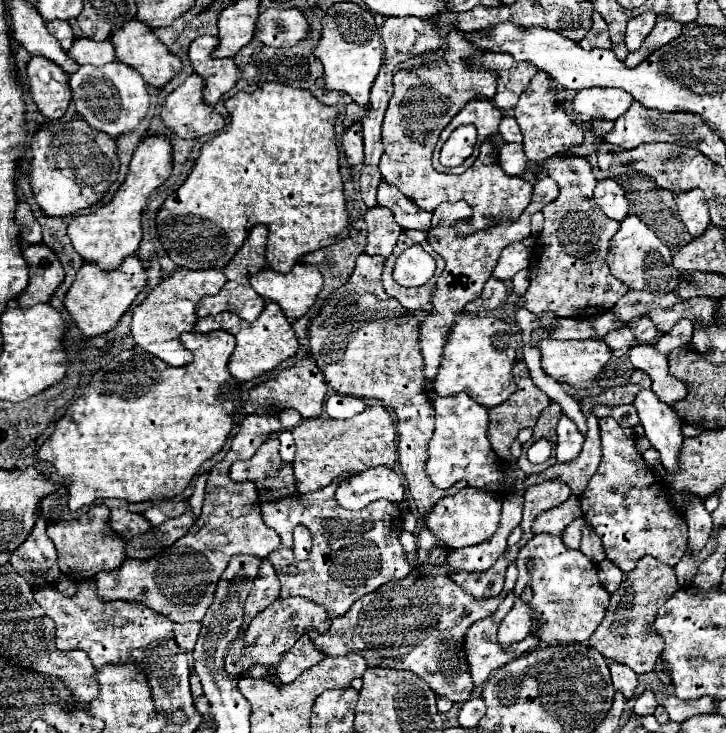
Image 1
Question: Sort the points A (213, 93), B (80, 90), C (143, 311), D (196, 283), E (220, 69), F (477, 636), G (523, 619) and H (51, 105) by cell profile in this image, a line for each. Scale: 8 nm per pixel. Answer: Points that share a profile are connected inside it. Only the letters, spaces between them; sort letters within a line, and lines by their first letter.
A E
B
C D
F
G
H

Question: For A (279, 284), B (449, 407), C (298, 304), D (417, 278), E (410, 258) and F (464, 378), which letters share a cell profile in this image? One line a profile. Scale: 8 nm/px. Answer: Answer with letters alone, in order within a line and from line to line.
A C
B
D E
F

